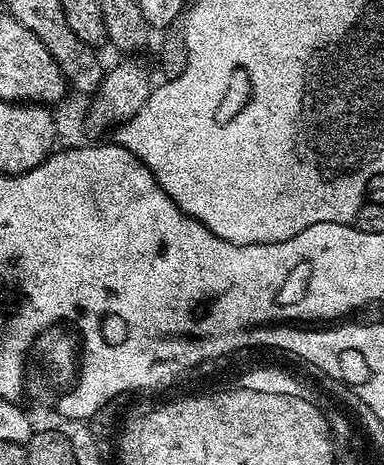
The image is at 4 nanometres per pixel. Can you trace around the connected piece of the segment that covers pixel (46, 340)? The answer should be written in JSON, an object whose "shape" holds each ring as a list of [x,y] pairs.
{"shape":[[[58,314],[39,331],[31,334],[31,343],[25,347],[23,362],[19,362],[19,391],[17,418],[26,420],[37,428],[37,406],[39,396],[55,400],[55,396],[77,394],[83,382],[83,370],[87,370],[87,334],[79,326],[77,316]]]}

